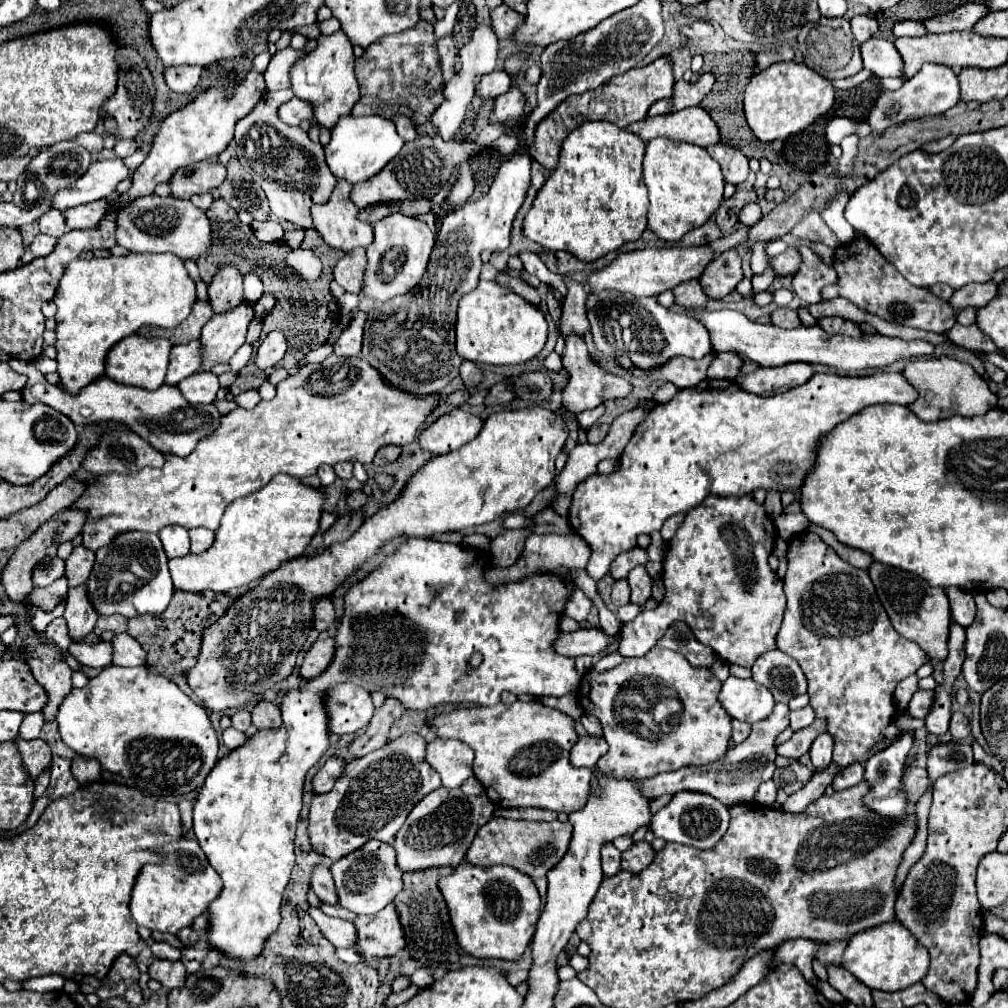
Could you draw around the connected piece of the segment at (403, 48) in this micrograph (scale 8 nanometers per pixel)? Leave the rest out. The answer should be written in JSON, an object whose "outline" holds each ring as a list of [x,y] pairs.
{"outline":[[[420,19],[416,27],[400,33],[400,35],[384,36],[372,43],[362,57],[356,59],[356,77],[360,83],[360,99],[352,109],[352,115],[380,115],[384,119],[392,119],[394,115],[404,115],[414,123],[418,135],[438,135],[438,129],[432,125],[432,113],[444,103],[444,79],[440,69],[440,55],[436,51],[434,25],[430,21]]]}

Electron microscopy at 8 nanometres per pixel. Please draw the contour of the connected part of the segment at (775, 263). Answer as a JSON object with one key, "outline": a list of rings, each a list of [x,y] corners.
{"outline":[[[790,247],[784,253],[772,257],[768,261],[768,265],[772,265],[776,275],[792,275],[796,271],[796,267],[800,265],[800,253],[798,253],[798,249]]]}

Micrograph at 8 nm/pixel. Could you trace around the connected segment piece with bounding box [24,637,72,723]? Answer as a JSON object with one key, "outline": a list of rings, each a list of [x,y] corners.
{"outline":[[[44,637],[32,643],[32,659],[24,659],[36,681],[46,689],[48,701],[42,707],[44,721],[54,721],[58,705],[72,691],[72,669],[62,661],[60,649],[52,647]]]}

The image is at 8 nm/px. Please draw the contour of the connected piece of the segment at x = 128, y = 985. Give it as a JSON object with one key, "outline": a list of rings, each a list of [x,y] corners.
{"outline":[[[124,953],[112,963],[108,975],[102,981],[84,977],[80,981],[80,991],[96,993],[102,999],[102,1003],[112,997],[124,997],[130,1005],[142,1005],[144,999],[138,987],[138,977],[140,973],[138,973],[136,961]]]}

